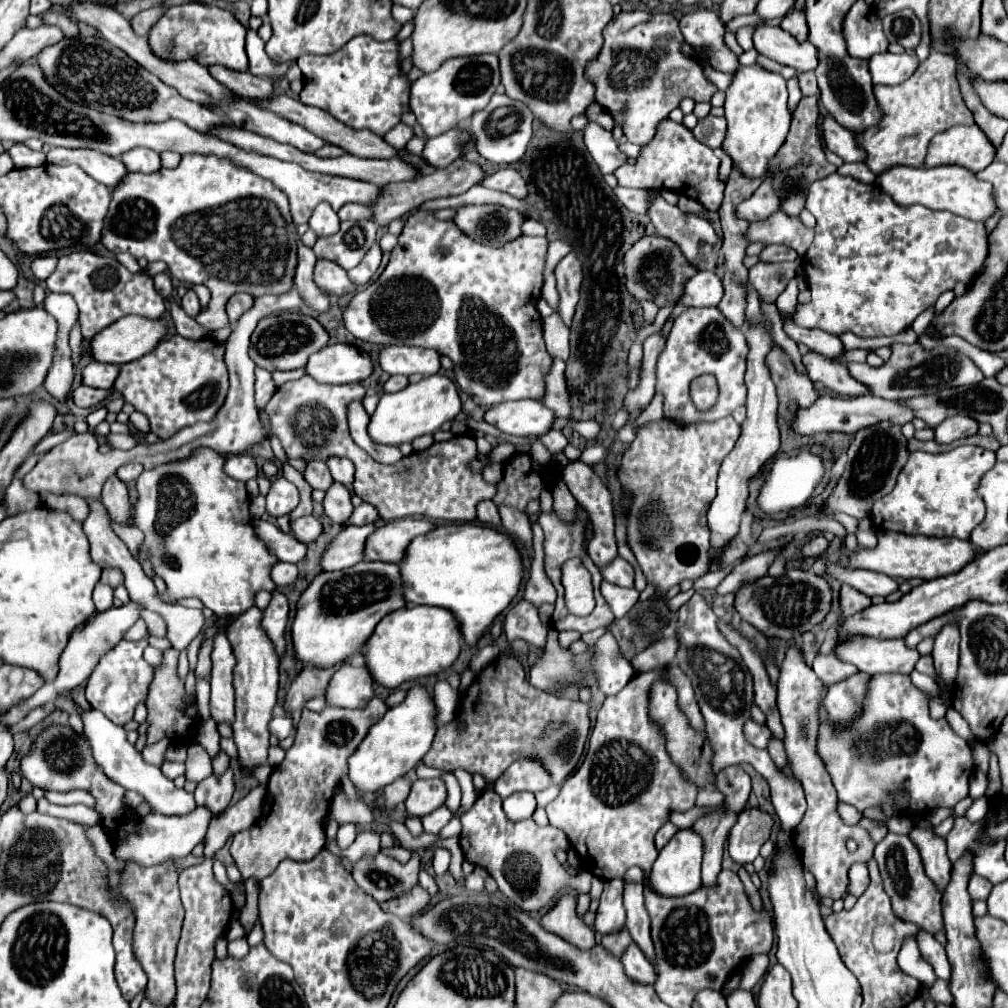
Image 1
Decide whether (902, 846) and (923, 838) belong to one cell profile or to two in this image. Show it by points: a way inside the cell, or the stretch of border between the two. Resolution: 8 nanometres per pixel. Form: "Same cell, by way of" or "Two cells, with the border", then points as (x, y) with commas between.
Two cells, with the border (908, 836), (920, 852), (926, 875), (942, 891)

